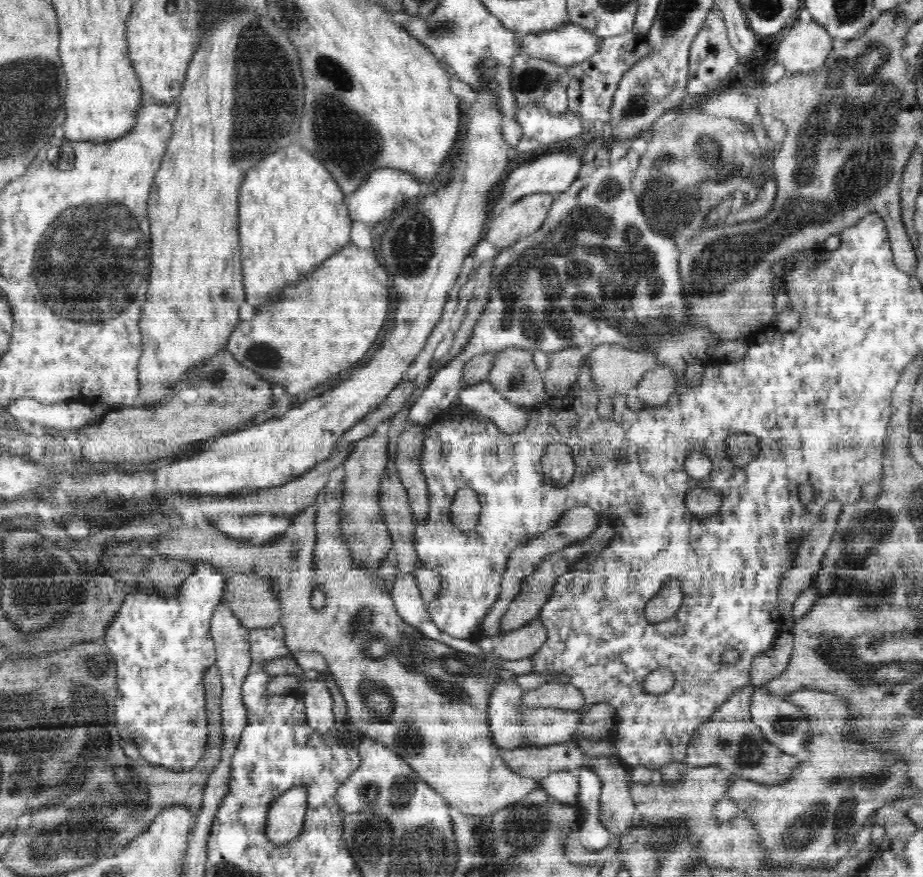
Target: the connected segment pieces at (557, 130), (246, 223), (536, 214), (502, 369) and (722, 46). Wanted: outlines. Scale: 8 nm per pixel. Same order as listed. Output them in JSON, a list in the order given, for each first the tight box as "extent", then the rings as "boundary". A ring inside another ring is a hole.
[{"extent":[514,102,582,155],"boundary":[[[540,102],[519,107],[515,121],[522,129],[521,139],[514,151],[518,155],[530,155],[535,151],[546,151],[549,144],[562,142],[578,136],[582,132],[582,117],[568,110],[555,115]]]},{"extent":[237,142,352,308],"boundary":[[[296,142],[272,156],[262,157],[246,172],[237,189],[237,215],[245,301],[254,308],[260,300],[268,300],[268,292],[276,292],[276,288],[300,280],[326,257],[350,244],[352,220],[346,194],[320,160]]]},{"extent":[485,192,554,252],"boundary":[[[536,192],[536,194],[521,197],[520,200],[503,209],[497,218],[490,221],[485,239],[491,242],[498,252],[516,244],[516,241],[522,240],[539,230],[553,202],[554,195],[548,192]]]},{"extent":[487,347,546,408],"boundary":[[[511,347],[498,353],[487,382],[517,407],[526,408],[546,400],[543,373],[536,369],[530,351]]]},{"extent":[687,7,738,96],"boundary":[[[718,7],[708,14],[707,20],[702,24],[702,30],[696,34],[694,42],[690,46],[689,54],[689,77],[687,80],[687,96],[700,96],[722,90],[722,80],[732,72],[736,66],[738,57],[736,51],[730,46],[724,15]]]}]

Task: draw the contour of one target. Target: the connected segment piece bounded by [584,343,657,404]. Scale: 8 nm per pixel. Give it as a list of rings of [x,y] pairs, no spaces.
[[[602,343],[590,352],[586,352],[586,358],[589,366],[593,366],[593,378],[595,378],[596,389],[600,391],[599,401],[607,404],[611,403],[612,395],[616,393],[633,393],[636,386],[643,380],[648,371],[656,368],[656,357],[650,351],[634,352],[617,344]]]

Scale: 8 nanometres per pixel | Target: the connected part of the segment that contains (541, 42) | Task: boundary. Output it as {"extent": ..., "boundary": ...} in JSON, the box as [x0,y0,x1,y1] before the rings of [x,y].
{"extent":[520,22,602,67],"boundary":[[[571,22],[564,28],[526,35],[521,40],[520,52],[566,67],[592,58],[602,46],[602,37]]]}

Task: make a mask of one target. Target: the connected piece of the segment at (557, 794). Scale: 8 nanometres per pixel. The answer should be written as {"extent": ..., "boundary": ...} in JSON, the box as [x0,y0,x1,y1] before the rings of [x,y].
{"extent":[538,770,579,807],"boundary":[[[574,770],[551,772],[538,781],[542,790],[556,801],[573,807],[577,805],[579,784]]]}

